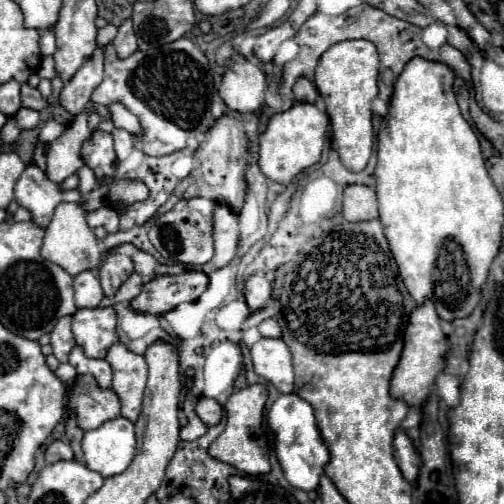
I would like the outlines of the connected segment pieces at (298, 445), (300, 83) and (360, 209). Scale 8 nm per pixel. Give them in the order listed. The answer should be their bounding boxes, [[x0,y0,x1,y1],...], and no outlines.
[[268,394,330,492],[294,78,318,104],[344,184,378,222]]

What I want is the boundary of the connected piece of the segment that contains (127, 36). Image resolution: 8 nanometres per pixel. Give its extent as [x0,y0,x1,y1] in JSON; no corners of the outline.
[114,20,138,58]

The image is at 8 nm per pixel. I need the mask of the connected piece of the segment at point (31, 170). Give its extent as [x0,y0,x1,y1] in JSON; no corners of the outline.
[14,164,84,228]

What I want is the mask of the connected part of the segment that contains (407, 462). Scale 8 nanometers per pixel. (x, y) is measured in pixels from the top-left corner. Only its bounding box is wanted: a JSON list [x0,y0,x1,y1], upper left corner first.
[394,430,422,482]

